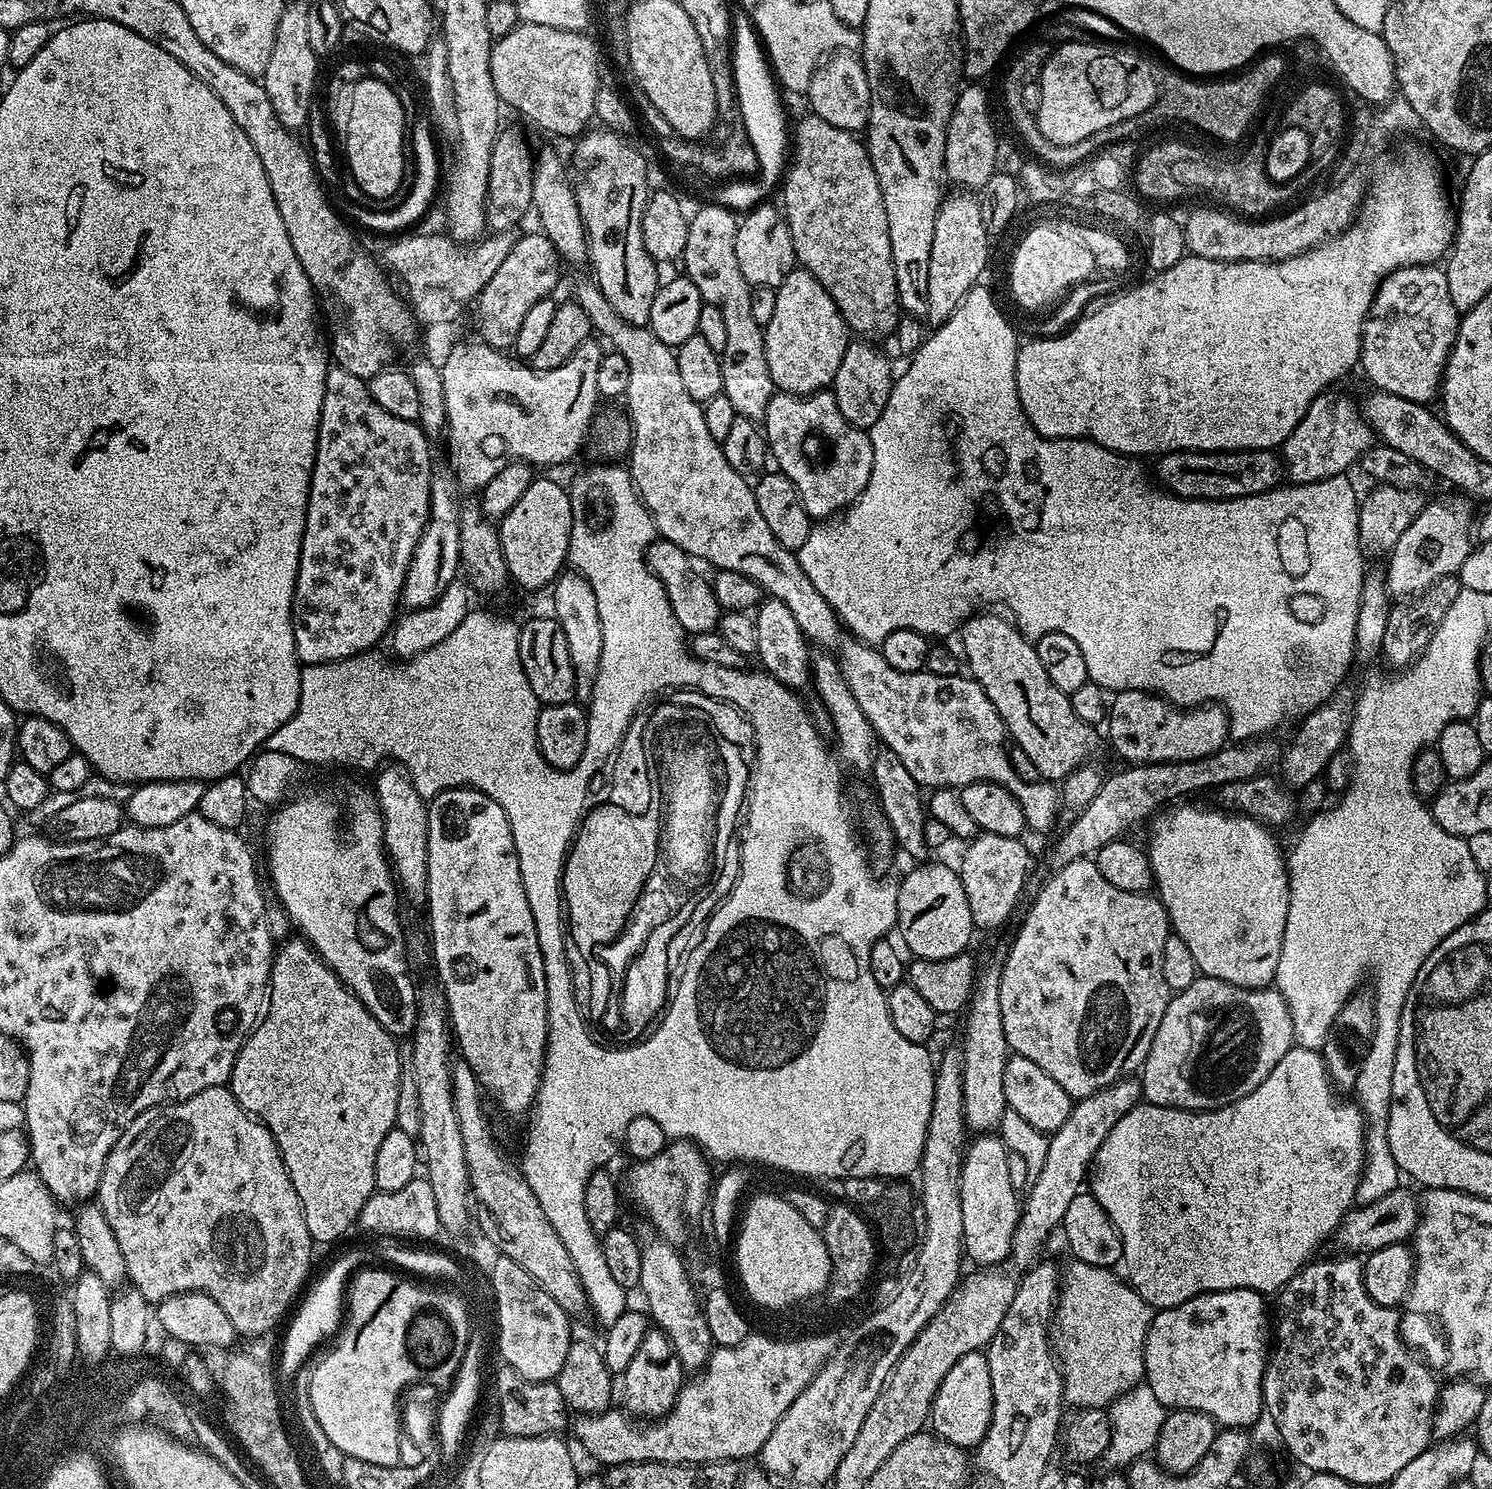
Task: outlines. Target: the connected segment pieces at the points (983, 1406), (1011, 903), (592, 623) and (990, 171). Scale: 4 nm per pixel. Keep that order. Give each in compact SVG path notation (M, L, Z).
M983 1351L968 1352L942 1378L935 1396L932 1397L930 1428L946 1442L965 1450L975 1449L990 1426L992 1391L990 1390L990 1366Z
M980 832L967 841L964 857L958 863L962 890L970 902L970 918L977 929L1000 928L1012 916L1024 883L1028 880L1028 848L1023 839Z
M575 570L561 571L551 585L551 592L553 608L551 611L554 613L554 619L562 626L562 634L566 634L570 662L574 662L575 699L587 702L591 698L591 691L594 690L594 682L602 658L602 622L598 618L598 598L594 598L594 590L590 582Z
M976 82L961 87L952 117L948 123L946 134L946 150L944 151L944 175L956 183L960 190L979 190L990 182L994 173L994 154L998 141L996 128L992 125L992 112L988 109L988 96Z

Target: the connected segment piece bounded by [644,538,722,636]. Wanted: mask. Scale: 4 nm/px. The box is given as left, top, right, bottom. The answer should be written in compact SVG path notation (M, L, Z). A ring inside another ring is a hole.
M657 538L644 552L644 564L655 574L658 582L666 590L666 598L670 602L670 610L674 610L674 618L678 618L678 626L682 626L685 633L697 636L703 632L715 632L720 627L722 610L718 606L718 598L714 598L712 585L703 580L692 569L693 561L687 552L683 552L677 544Z

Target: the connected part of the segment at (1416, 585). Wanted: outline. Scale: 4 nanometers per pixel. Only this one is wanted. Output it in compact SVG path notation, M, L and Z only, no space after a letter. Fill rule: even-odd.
M1452 494L1449 500L1436 500L1425 503L1424 508L1406 527L1398 542L1393 546L1386 563L1386 579L1389 593L1396 598L1419 596L1438 578L1446 578L1459 573L1460 567L1472 552L1474 541L1473 505L1463 495Z

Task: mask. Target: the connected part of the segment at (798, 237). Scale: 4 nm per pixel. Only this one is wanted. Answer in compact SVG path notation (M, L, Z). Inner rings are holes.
M805 114L797 122L790 163L782 176L782 215L788 221L799 267L805 268L814 274L814 278L818 278L818 282L822 282L849 329L860 338L891 337L900 321L902 309L898 286L894 282L894 258L890 254L886 206L882 206L882 190L868 157L868 149L850 133L848 128L839 128L837 124L811 114Z

